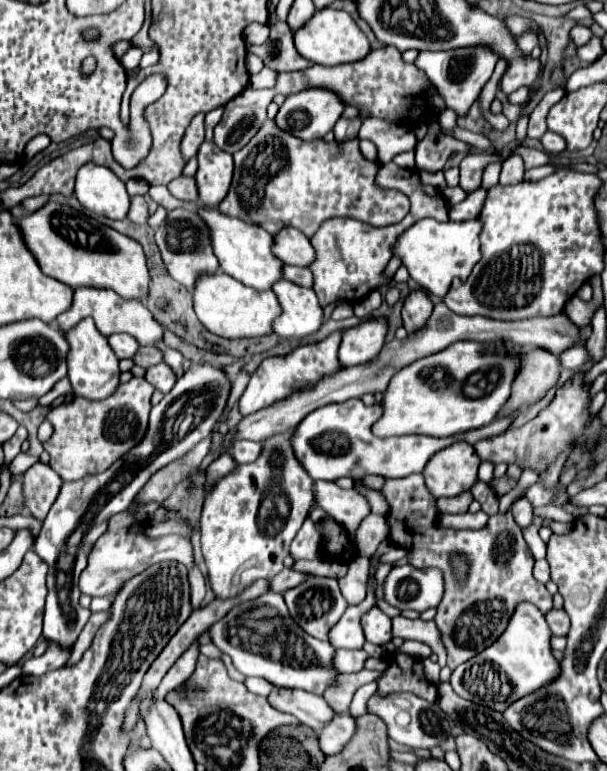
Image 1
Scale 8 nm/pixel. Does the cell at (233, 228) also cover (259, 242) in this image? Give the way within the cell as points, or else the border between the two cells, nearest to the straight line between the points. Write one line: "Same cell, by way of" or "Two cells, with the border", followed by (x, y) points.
Same cell, by way of (246, 237)

